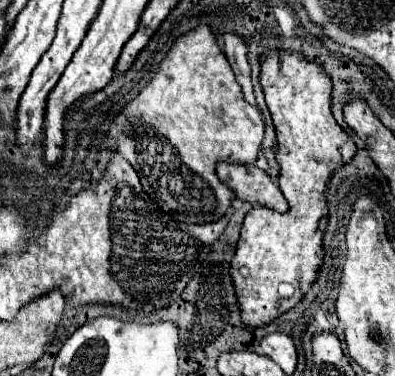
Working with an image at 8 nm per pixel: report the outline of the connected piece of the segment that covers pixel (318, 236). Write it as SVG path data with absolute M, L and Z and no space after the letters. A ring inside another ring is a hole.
M272 51L262 59L260 83L276 127L280 189L290 211L278 213L256 205L244 219L238 249L232 257L232 283L236 287L244 329L248 331L264 327L296 307L318 279L324 261L322 239L324 229L328 227L326 185L332 173L356 155L354 141L332 117L332 79L318 63L310 63L298 53L290 55ZM280 283L290 283L294 295L288 299L280 297Z

